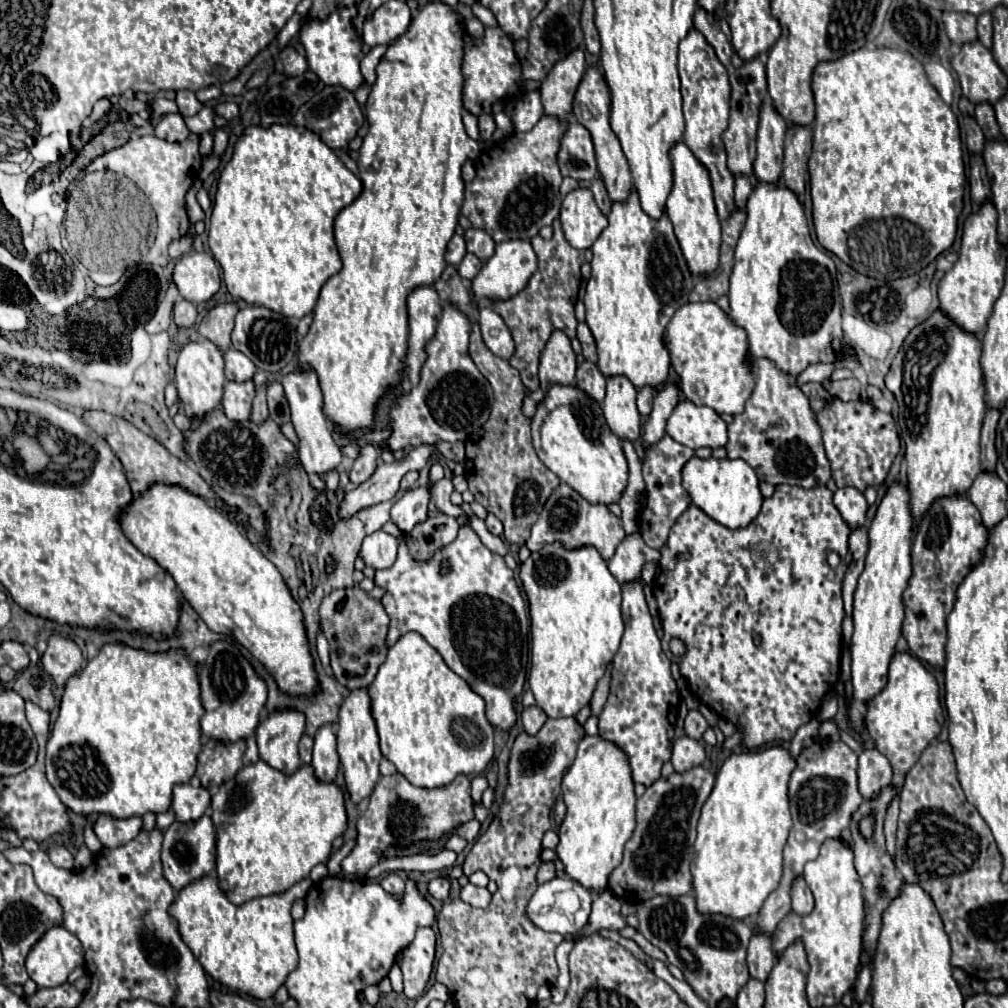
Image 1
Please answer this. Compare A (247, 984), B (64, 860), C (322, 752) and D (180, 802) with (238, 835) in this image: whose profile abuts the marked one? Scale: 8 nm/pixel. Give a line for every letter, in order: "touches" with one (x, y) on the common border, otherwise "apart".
A: touches (252, 898)
B: apart
C: touches (318, 778)
D: touches (209, 803)

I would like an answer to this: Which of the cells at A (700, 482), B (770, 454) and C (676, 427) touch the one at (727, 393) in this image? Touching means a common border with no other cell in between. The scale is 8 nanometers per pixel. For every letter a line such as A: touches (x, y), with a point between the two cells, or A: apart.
A: apart
B: touches (751, 392)
C: touches (704, 405)

